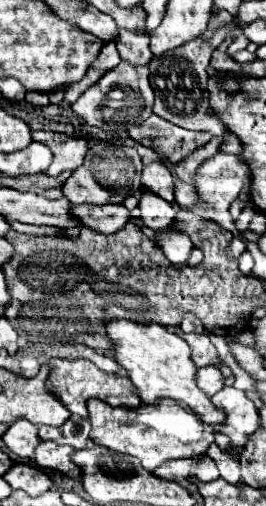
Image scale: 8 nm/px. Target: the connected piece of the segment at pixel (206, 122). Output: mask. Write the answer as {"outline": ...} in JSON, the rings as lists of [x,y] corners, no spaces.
{"outline":[[[236,21],[232,25],[220,27],[218,31],[206,33],[206,35],[208,37],[184,43],[178,49],[172,49],[170,53],[164,53],[162,57],[154,57],[150,61],[150,83],[156,93],[154,113],[182,129],[202,131],[214,137],[222,137],[226,133],[226,127],[222,125],[218,115],[208,115],[210,101],[208,101],[208,89],[206,89],[206,81],[208,81],[206,67],[210,63],[212,51],[224,41],[224,37],[236,35]]]}

